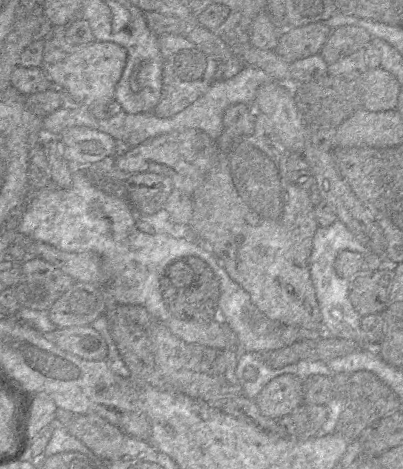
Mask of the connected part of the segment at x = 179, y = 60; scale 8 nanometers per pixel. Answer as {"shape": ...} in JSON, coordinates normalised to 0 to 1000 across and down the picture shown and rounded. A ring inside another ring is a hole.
{"shape":[[[412,70],[390,75],[390,79],[402,124],[402,194],[397,215],[377,239],[395,252],[422,252],[481,220],[516,192],[531,173],[541,132],[457,75]]]}

